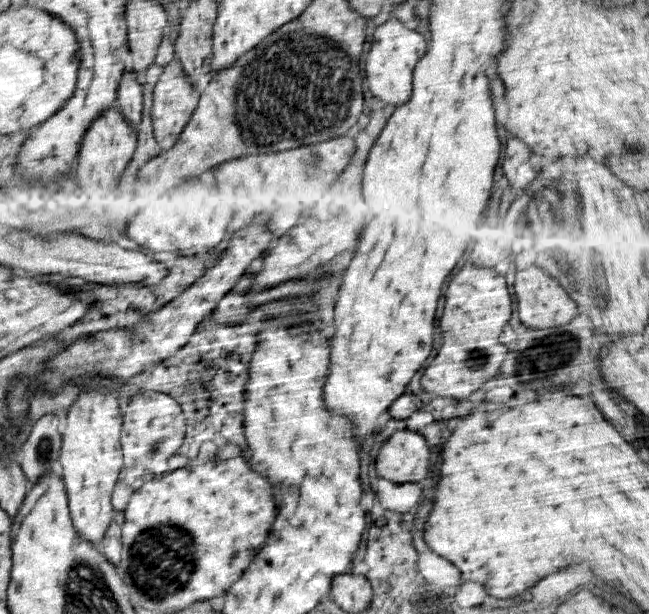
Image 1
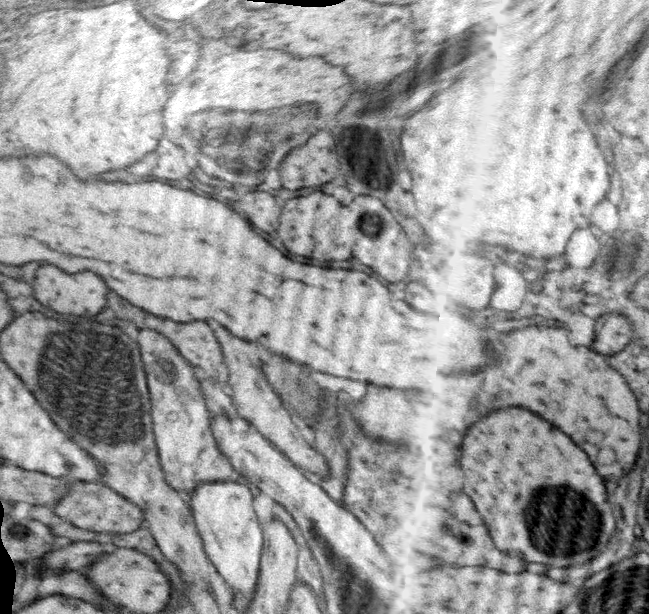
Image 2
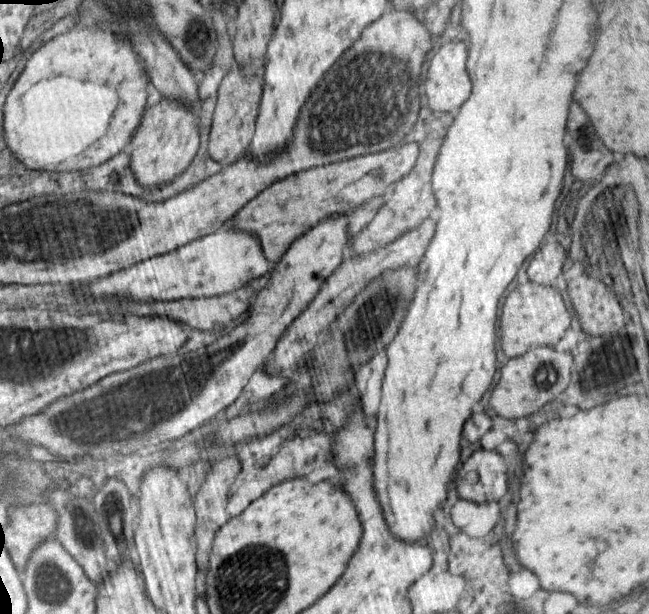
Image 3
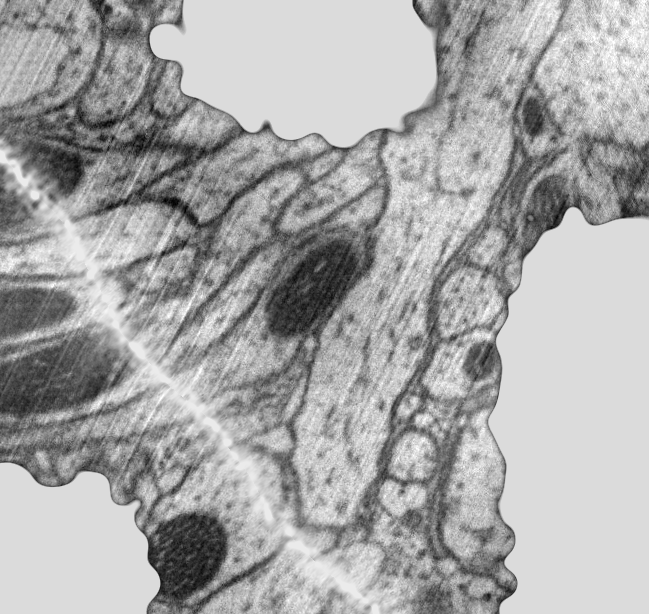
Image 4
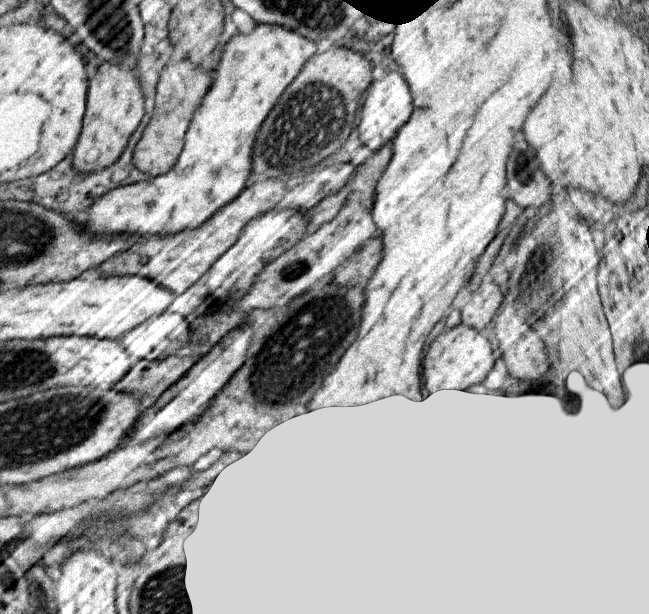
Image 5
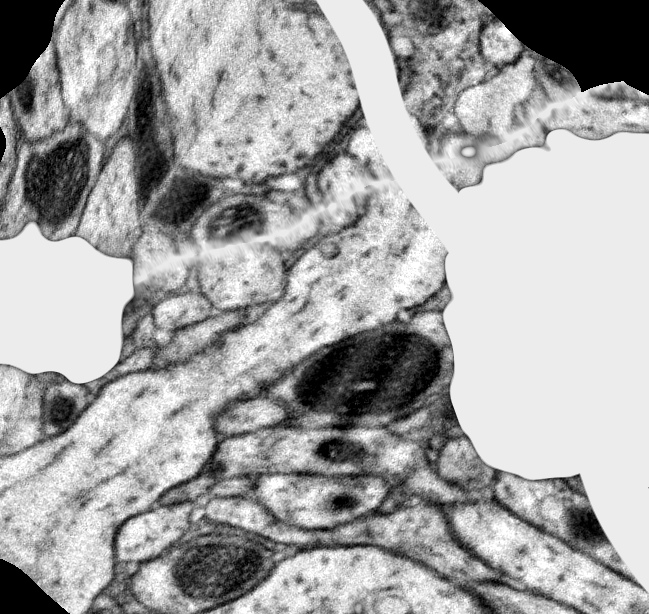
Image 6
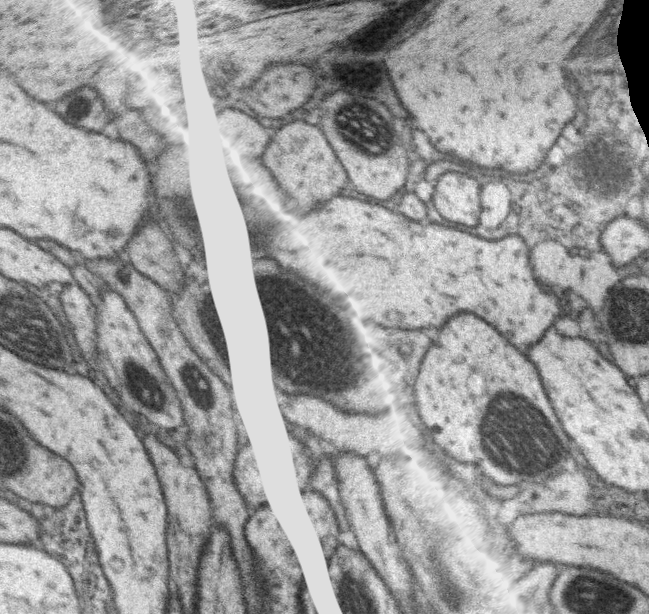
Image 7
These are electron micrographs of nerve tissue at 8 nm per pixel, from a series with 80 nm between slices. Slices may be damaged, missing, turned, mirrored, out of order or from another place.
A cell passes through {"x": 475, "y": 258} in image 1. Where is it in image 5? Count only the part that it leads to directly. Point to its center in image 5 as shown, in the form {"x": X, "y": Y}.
{"x": 475, "y": 314}

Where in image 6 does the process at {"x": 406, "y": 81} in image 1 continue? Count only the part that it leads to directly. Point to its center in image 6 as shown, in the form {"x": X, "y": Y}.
{"x": 140, "y": 539}

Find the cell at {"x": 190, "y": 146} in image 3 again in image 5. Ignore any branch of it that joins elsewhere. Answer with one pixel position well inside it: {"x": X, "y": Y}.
{"x": 113, "y": 105}

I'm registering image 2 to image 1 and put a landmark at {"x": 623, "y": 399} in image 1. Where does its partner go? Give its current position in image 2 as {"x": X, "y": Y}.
{"x": 411, "y": 84}

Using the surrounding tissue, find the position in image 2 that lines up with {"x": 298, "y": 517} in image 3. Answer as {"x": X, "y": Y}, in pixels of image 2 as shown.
{"x": 496, "y": 460}

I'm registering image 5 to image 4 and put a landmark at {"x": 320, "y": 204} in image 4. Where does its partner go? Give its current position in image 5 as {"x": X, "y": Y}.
{"x": 306, "y": 266}

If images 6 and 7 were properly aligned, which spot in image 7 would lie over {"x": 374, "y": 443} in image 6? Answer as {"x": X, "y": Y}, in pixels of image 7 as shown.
{"x": 211, "y": 389}

